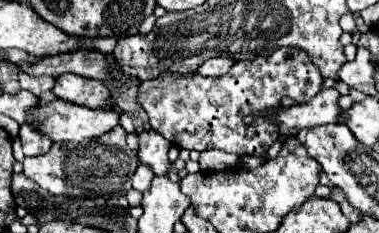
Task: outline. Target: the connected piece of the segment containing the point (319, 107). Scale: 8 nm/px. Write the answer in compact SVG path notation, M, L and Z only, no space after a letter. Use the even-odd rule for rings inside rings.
M327 88L319 92L311 104L283 108L283 112L279 112L279 132L283 136L295 136L303 128L315 128L343 120L343 110L337 104L339 96L341 94L335 88Z

